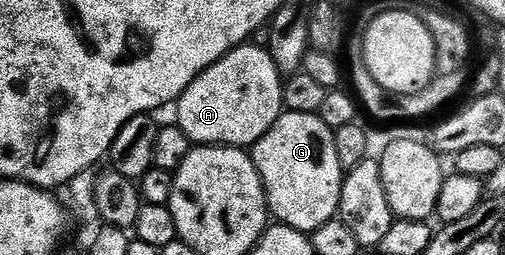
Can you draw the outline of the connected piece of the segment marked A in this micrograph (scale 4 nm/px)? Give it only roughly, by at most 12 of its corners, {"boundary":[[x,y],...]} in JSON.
{"boundary":[[265,47],[234,48],[176,101],[198,146],[249,149],[284,111]]}

